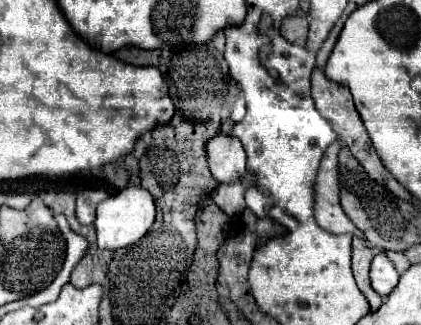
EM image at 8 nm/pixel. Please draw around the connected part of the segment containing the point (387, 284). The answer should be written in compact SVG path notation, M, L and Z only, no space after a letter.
M378 253L372 259L372 267L370 267L370 281L376 293L380 293L382 297L390 295L392 289L398 283L398 271L394 267L394 263L386 257L386 253Z

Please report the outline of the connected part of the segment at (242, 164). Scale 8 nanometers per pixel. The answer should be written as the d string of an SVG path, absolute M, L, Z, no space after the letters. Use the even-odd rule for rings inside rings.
M216 135L206 145L208 167L218 183L232 183L246 171L246 151L240 139L232 135Z

